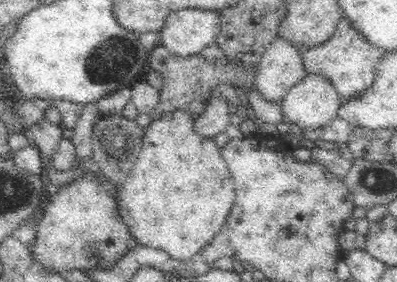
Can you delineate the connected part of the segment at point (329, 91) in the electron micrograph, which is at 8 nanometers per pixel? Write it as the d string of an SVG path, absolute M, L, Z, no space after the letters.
M310 72L288 88L280 104L284 116L302 129L316 128L337 116L341 103L334 82L322 72Z

